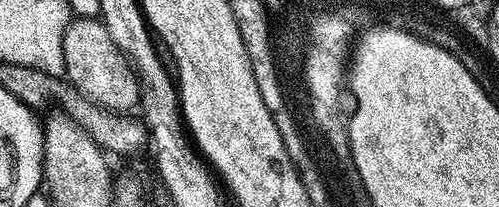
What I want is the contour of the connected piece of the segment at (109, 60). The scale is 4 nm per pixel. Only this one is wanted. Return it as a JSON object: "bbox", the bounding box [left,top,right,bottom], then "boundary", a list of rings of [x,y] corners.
{"bbox":[64,18,139,113],"boundary":[[[72,18],[64,30],[66,82],[92,103],[116,113],[127,113],[139,102],[139,84],[127,58],[113,45],[105,25],[98,18]]]}

